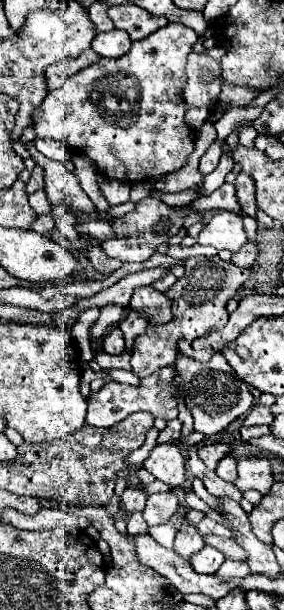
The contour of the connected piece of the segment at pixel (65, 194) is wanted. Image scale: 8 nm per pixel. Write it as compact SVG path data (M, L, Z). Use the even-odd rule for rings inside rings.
M27 142L25 148L29 150L31 158L43 168L45 172L45 194L49 198L49 202L53 206L59 206L65 202L73 204L81 214L77 216L79 222L87 222L87 220L95 220L97 216L93 214L95 212L95 206L93 202L89 200L89 196L81 190L79 186L79 180L75 178L75 174L71 174L61 162L55 162L55 160L49 160L45 158L33 142Z

